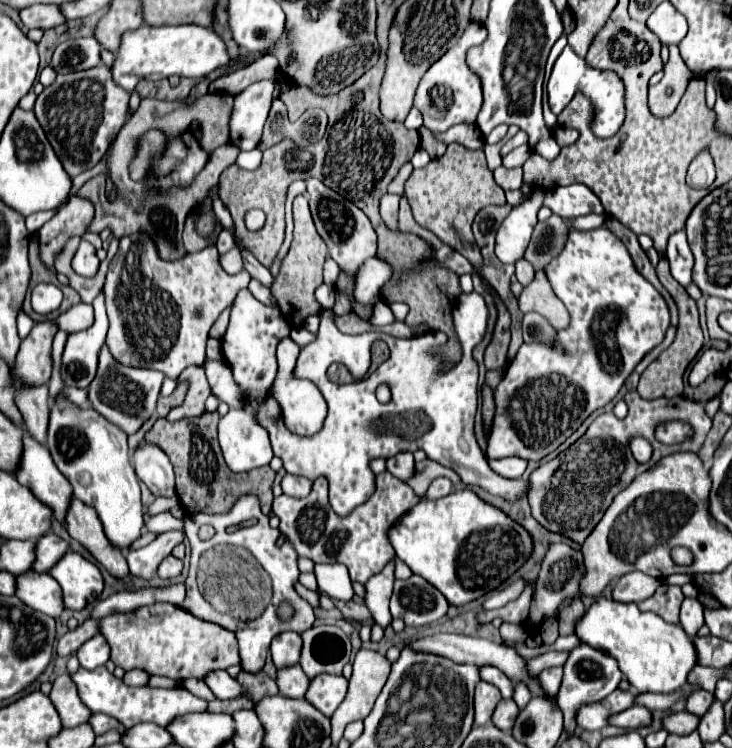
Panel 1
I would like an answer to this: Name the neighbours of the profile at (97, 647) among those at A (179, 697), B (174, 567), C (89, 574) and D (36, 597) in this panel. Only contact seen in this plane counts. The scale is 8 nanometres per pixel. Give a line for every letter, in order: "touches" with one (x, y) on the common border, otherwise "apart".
A: touches (91, 669)
B: apart
C: apart
D: apart

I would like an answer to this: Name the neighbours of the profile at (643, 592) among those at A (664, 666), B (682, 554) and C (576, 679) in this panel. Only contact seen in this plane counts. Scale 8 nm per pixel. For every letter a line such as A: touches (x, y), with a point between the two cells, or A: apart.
A: touches (620, 600)
B: apart
C: apart

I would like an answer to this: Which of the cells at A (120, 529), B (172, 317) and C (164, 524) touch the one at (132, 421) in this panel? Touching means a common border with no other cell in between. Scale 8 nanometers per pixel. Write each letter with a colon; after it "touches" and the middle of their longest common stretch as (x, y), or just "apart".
A: touches (107, 419)
B: touches (131, 365)
C: apart

